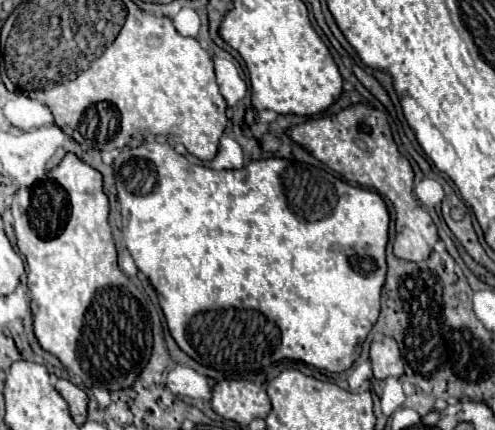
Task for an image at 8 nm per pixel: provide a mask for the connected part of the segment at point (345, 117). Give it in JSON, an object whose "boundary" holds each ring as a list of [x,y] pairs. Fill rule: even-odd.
{"boundary":[[[357,104],[335,116],[311,118],[305,124],[295,126],[287,134],[307,152],[311,152],[317,160],[327,164],[331,170],[339,172],[345,180],[375,190],[377,194],[387,196],[393,202],[397,212],[397,238],[393,244],[395,256],[409,262],[421,262],[431,256],[433,246],[439,242],[437,226],[413,194],[413,168],[409,160],[399,152],[387,116],[383,112],[365,104]]]}

